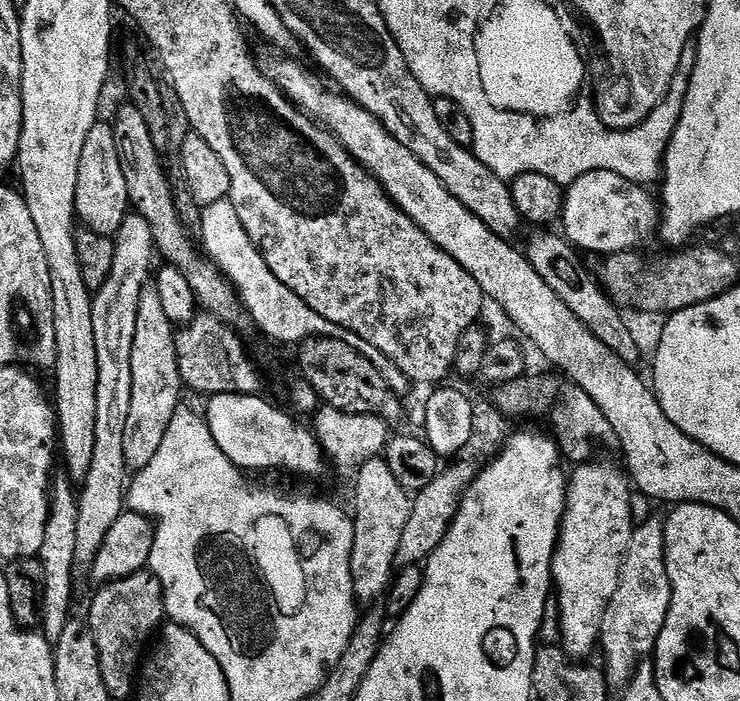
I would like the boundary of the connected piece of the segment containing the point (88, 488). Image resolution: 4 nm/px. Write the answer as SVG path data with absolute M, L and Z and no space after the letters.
M139 214L125 215L115 233L115 254L112 270L92 301L92 325L96 344L98 378L96 388L95 444L89 474L84 477L84 490L79 493L79 520L77 522L80 546L87 555L95 555L114 522L123 515L128 482L125 462L127 417L133 404L133 350L135 331L140 326L138 312L142 290L151 281L152 260L156 258L155 240L151 226Z

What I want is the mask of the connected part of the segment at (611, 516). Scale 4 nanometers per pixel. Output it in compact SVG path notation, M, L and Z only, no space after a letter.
M581 463L567 481L564 517L560 520L560 534L556 537L556 550L552 554L554 600L560 603L560 632L564 635L562 648L569 657L588 656L592 647L597 647L600 623L603 622L607 604L618 589L620 572L634 529L632 496L628 493L629 477L621 469L620 473L616 468L594 463Z

